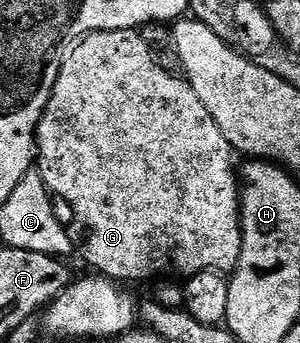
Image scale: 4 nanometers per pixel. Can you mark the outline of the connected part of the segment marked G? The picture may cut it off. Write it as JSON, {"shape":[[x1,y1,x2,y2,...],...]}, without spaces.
{"shape":[[138,30,133,31,104,31,89,35,84,39,80,39,71,52,65,57,65,61,61,65,61,73,57,73,57,85,53,85,51,96,49,97,49,105,45,105,43,116,39,122,39,128,35,130,35,150,37,152,37,174,42,177,43,184,52,196,64,199,71,206,71,215,75,220,69,223,70,237,72,244,77,248,77,255,84,259,89,266,92,267,92,272,98,273,100,276,106,277,112,281,118,281,123,285,131,285,127,283,135,283,138,279,151,279,163,277,166,271,176,271,182,277,190,277,201,273,202,271,222,271,224,273,234,272,235,266,239,263,241,257,241,221,239,220,239,193,241,184,237,178,237,163,235,167,236,156,233,154,233,148,229,145,229,141,225,141,225,133,221,133,221,129,217,129,217,121,213,121,213,117,209,113,209,109,205,109,201,97,197,97,197,93,192,89,186,78,179,75,170,75,165,73,165,69,161,69,161,65,157,65,155,54,149,49,149,45,145,45,142,34]]}

